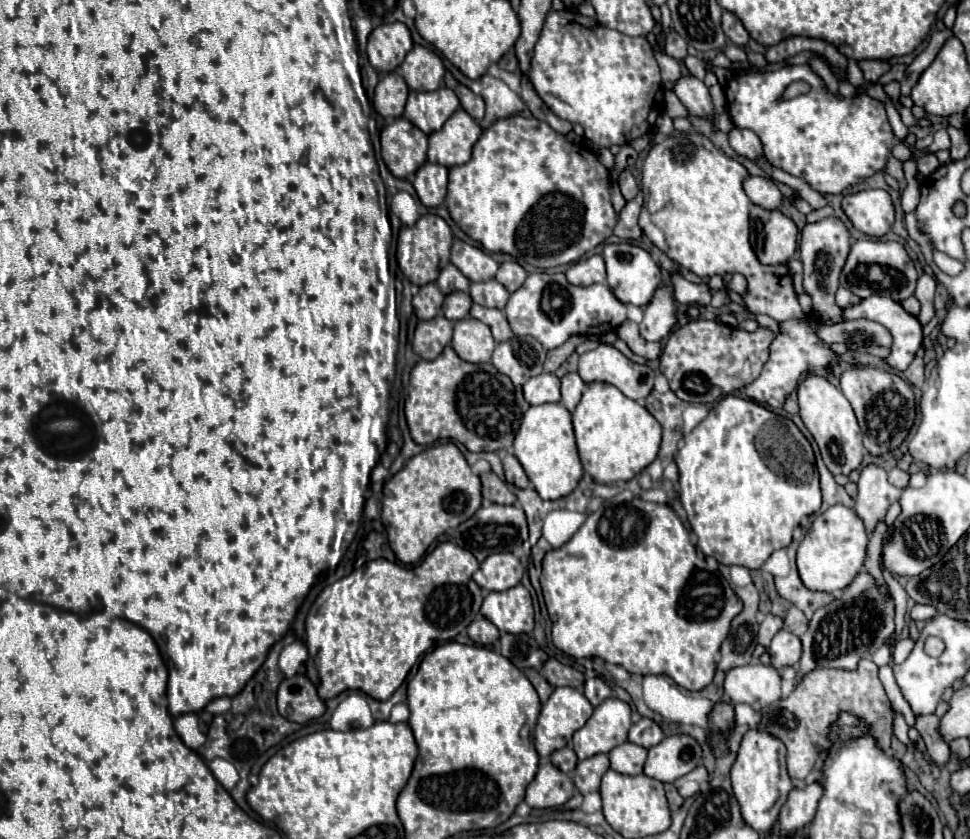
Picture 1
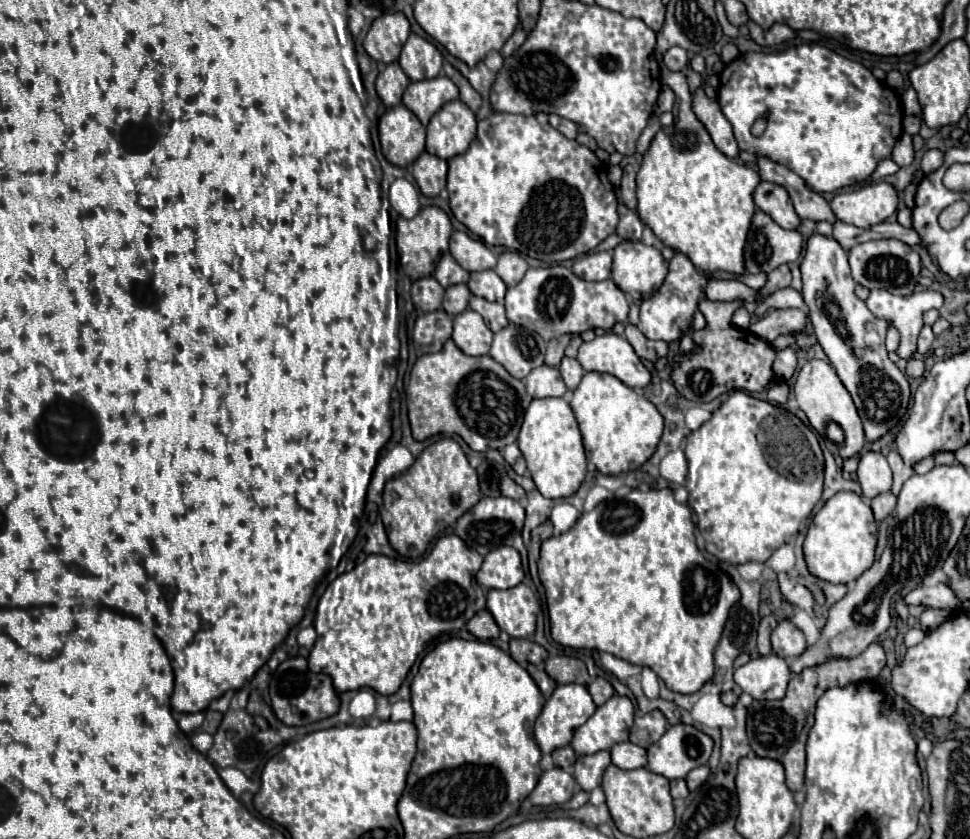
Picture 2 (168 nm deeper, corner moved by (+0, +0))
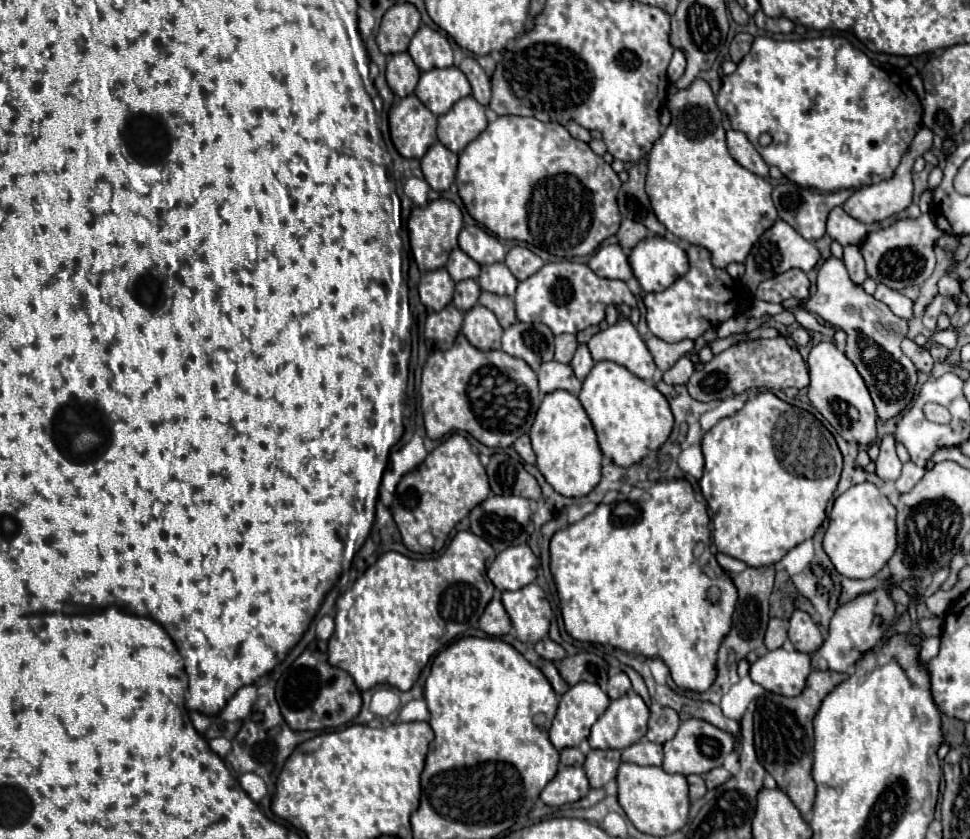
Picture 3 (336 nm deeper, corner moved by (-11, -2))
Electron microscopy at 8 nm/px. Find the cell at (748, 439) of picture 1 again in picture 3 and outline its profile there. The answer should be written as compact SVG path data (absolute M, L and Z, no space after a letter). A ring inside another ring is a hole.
M761 392L755 398L749 398L745 402L745 406L735 416L719 420L703 436L701 448L703 448L704 472L703 478L699 480L699 488L701 488L703 498L707 500L711 512L713 512L713 542L715 542L715 546L717 546L719 552L723 552L723 554L727 554L731 558L737 558L737 560L741 560L741 562L745 562L747 566L753 566L753 568L773 566L773 564L777 564L781 560L781 556L785 556L785 552L789 552L789 548L795 548L803 540L813 538L815 530L823 524L823 520L825 520L825 508L827 508L827 502L829 502L829 498L833 496L833 492L837 488L843 460L841 460L841 452L837 448L837 442L835 442L833 434L813 414L809 414L807 410L801 410L797 406L781 402L773 392Z

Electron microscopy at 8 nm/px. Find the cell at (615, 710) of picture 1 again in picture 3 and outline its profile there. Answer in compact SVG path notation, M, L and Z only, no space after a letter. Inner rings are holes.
M635 692L613 700L609 708L599 716L589 734L589 746L593 750L623 750L639 742L647 732L649 708Z

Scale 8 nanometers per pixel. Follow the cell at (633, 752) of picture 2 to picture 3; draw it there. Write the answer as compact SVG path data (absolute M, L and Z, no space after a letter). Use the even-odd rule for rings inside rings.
M641 740L631 744L621 752L623 762L633 762L637 766L661 766L663 762L663 748L649 740Z

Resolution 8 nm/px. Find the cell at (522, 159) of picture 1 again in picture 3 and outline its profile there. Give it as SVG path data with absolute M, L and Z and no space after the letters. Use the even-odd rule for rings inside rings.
M499 116L459 154L455 184L467 212L501 240L519 240L559 258L593 254L621 224L617 194L621 180L587 142L575 140L561 124L523 116Z

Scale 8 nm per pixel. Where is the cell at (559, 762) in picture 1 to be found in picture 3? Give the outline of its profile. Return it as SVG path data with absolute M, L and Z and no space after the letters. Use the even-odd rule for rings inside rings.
M563 748L561 750L561 764L565 766L583 766L585 754L579 748Z

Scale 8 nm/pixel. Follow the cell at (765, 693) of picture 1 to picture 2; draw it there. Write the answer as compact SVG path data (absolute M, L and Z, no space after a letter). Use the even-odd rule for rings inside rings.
M778 654L760 656L734 672L736 684L756 700L778 700L786 694L790 668Z

